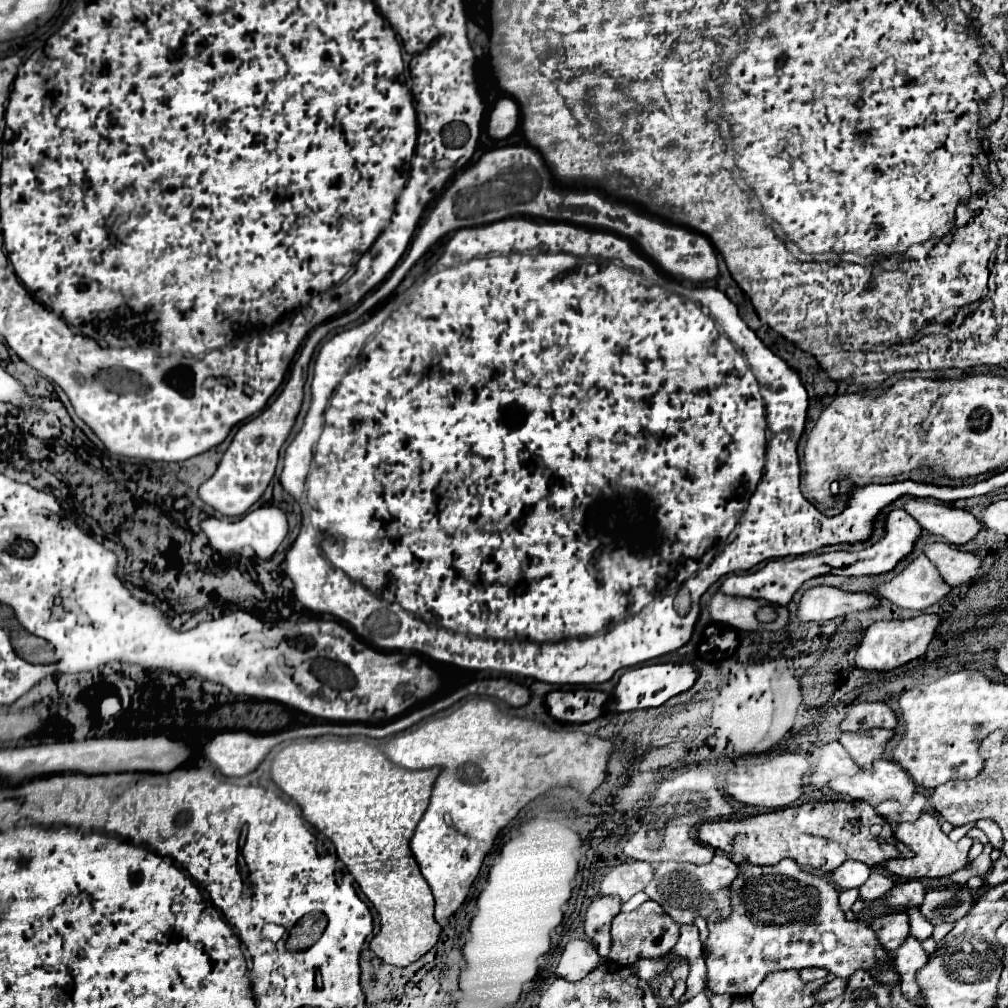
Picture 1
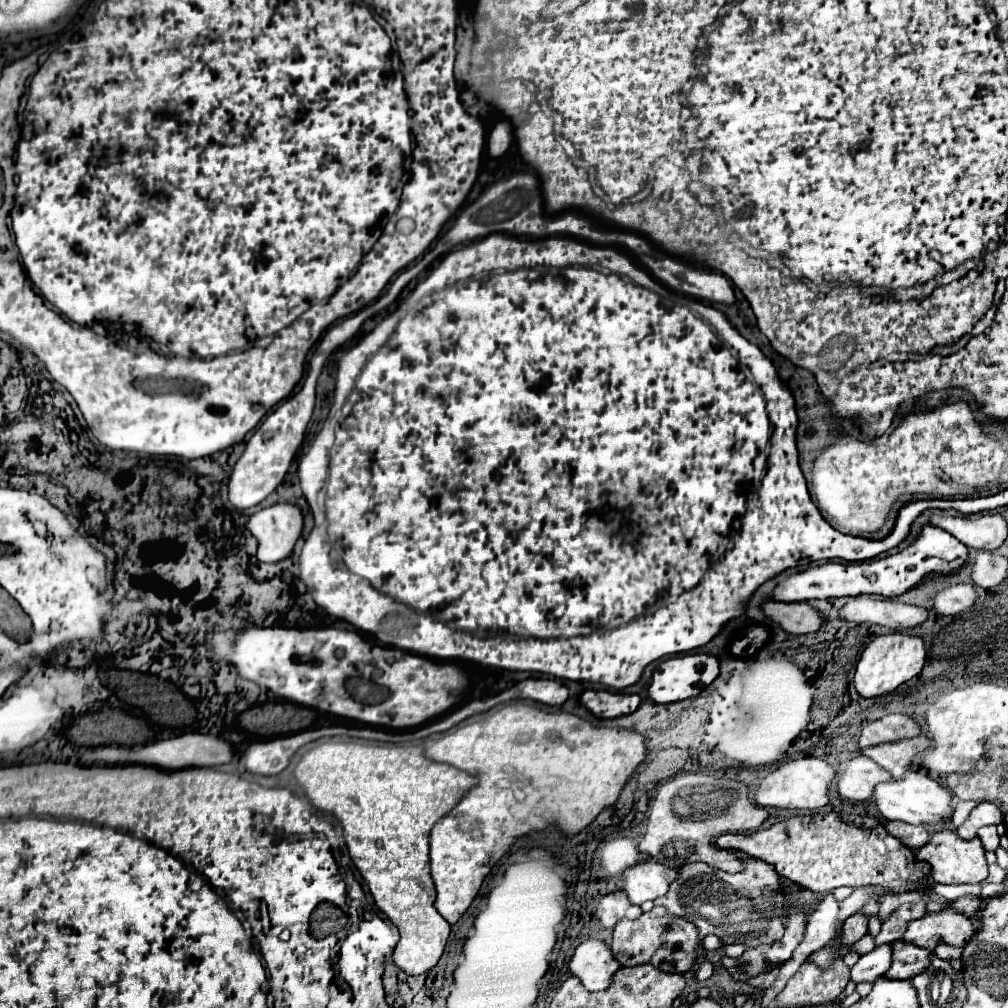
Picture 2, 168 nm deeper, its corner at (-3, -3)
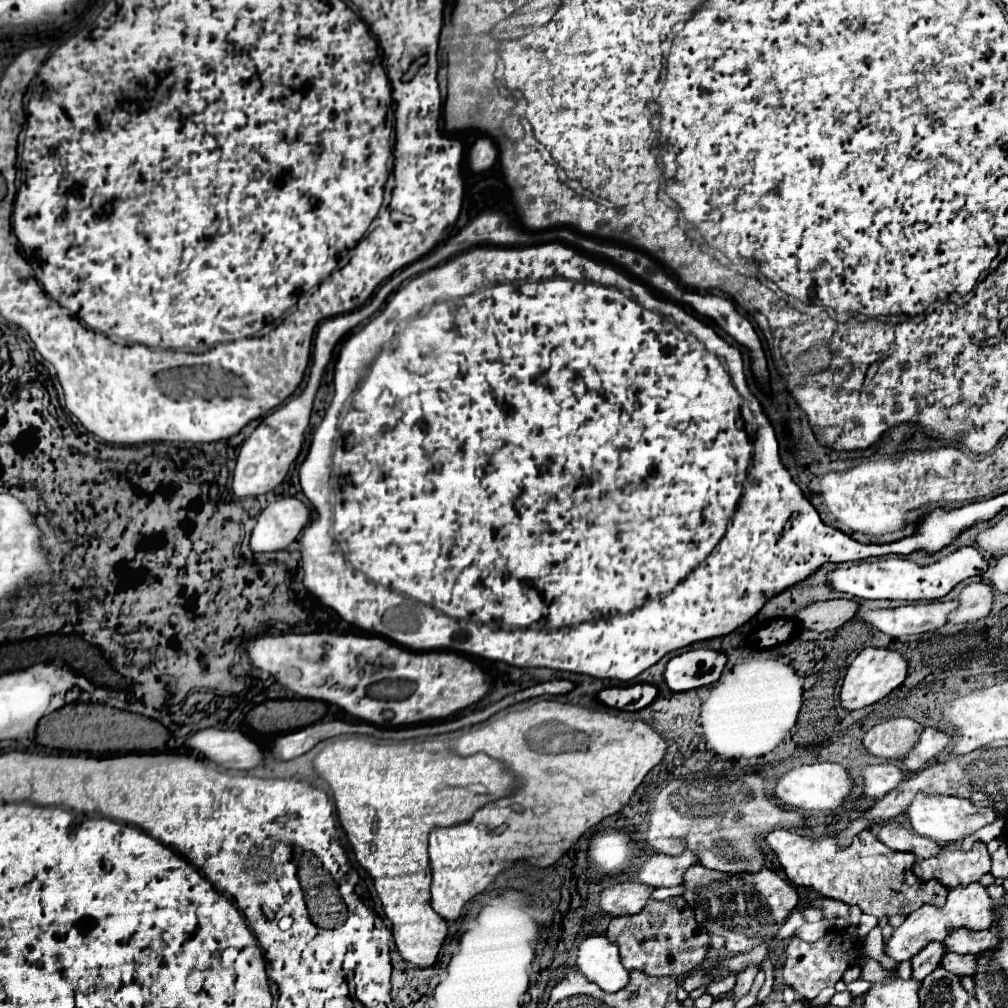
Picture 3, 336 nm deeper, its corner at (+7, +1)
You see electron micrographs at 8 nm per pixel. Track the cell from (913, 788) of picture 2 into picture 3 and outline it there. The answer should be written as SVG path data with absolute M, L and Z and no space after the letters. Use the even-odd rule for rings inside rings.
M922 793L916 795L916 799L908 807L906 815L908 815L910 823L912 823L912 829L918 835L930 837L932 841L938 841L940 845L960 843L966 837L970 837L972 833L976 833L978 829L982 829L984 825L994 823L994 819L998 817L996 809L992 809L992 807L976 807L968 799L948 797L948 795L922 795Z

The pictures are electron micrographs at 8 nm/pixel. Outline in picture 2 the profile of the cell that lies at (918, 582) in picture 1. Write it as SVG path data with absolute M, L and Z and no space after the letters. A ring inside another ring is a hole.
M954 583L950 587L944 587L936 595L930 597L934 611L938 615L956 615L976 601L976 589L968 583Z

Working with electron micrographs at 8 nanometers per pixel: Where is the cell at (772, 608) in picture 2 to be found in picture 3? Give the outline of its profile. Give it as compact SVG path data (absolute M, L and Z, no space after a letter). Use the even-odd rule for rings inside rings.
M832 599L832 601L822 601L822 603L812 603L798 611L794 619L802 629L812 629L812 631L828 631L828 629L838 629L846 621L854 619L858 613L858 603L852 599Z

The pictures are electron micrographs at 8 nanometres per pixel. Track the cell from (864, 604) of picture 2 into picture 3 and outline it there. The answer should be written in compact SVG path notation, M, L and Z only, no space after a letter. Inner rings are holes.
M938 599L926 605L904 605L884 611L860 609L858 617L890 637L900 637L940 631L948 623L948 615L954 609L958 609L958 601Z

